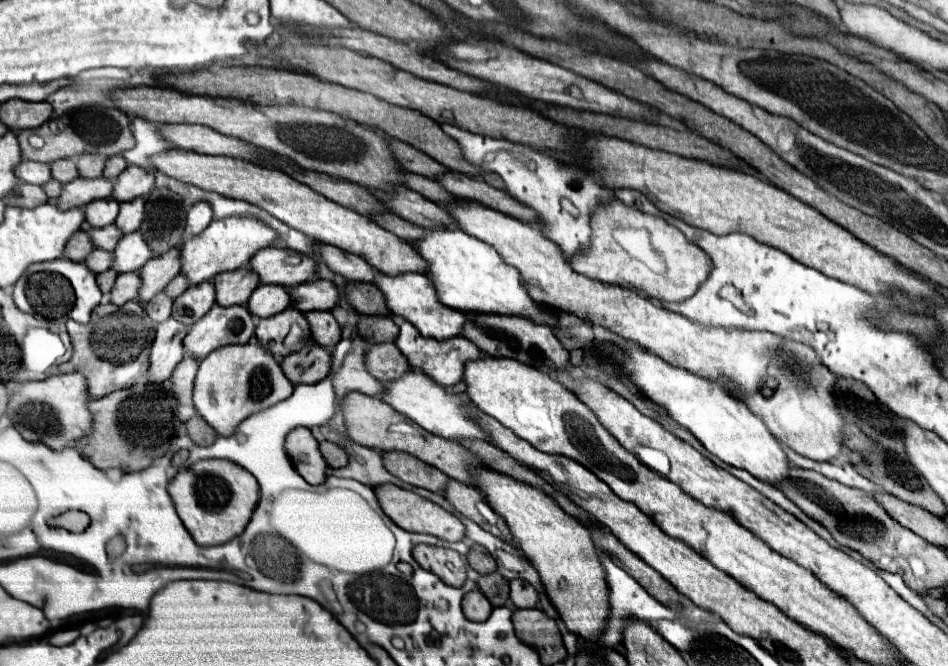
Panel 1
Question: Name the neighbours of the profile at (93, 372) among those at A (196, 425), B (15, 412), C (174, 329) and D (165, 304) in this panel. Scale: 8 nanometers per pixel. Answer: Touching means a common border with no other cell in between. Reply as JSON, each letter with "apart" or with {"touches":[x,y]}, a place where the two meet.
{"A":"apart","B":{"touches":[85,379]},"C":{"touches":[151,346]},"D":{"touches":[148,315]}}

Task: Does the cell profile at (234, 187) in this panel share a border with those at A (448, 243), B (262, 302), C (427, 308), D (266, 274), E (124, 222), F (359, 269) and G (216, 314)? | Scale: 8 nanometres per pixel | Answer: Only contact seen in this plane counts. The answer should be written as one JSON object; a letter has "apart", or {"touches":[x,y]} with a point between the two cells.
{"A":{"touches":[422,257]},"B":"apart","C":{"touches":[402,273]},"D":"apart","E":"apart","F":{"touches":[351,253]},"G":"apart"}

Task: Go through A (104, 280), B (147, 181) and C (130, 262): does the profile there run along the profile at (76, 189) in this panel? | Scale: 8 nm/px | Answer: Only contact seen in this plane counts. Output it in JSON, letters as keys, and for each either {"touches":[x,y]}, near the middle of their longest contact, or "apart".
{"A":"apart","B":{"touches":[113,188]},"C":"apart"}

